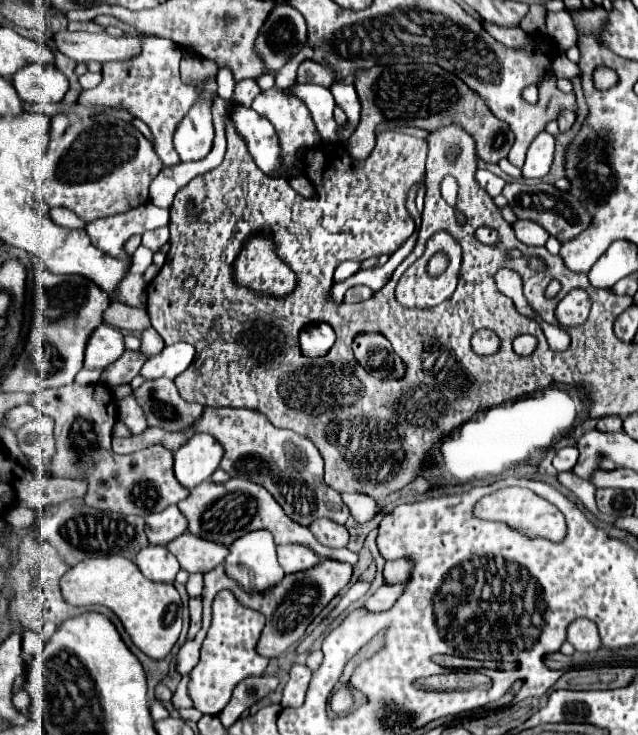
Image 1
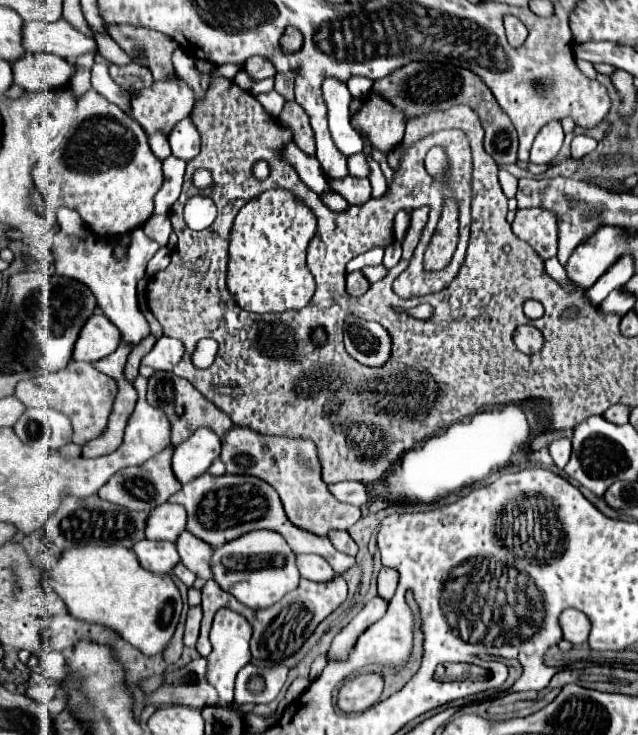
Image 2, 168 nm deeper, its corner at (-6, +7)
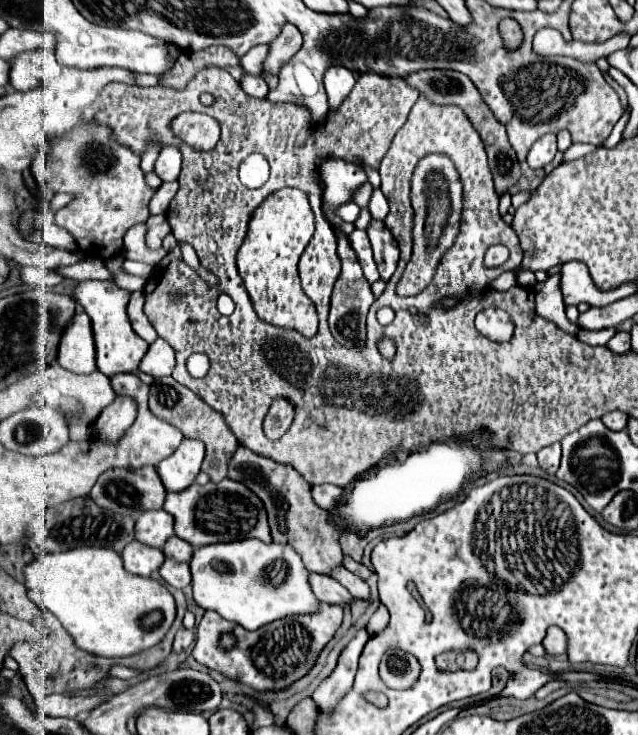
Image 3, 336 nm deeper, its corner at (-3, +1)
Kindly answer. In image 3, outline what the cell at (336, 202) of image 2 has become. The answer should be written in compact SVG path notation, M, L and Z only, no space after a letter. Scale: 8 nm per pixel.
M334 228L338 236L338 256L342 260L342 274L334 286L332 292L332 304L330 304L330 332L332 336L344 346L344 348L354 348L360 350L364 348L364 338L366 338L366 312L370 304L374 302L374 296L370 292L370 284L362 274L362 268L356 260L356 252L352 250L352 244L348 240L348 234L340 232L340 228Z

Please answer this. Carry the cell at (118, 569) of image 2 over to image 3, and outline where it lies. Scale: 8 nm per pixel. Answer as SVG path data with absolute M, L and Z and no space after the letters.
M73 548L68 552L42 554L24 568L26 590L38 608L50 610L74 638L74 644L86 652L106 658L124 658L156 646L170 630L176 618L176 604L162 582L130 574L111 548Z

